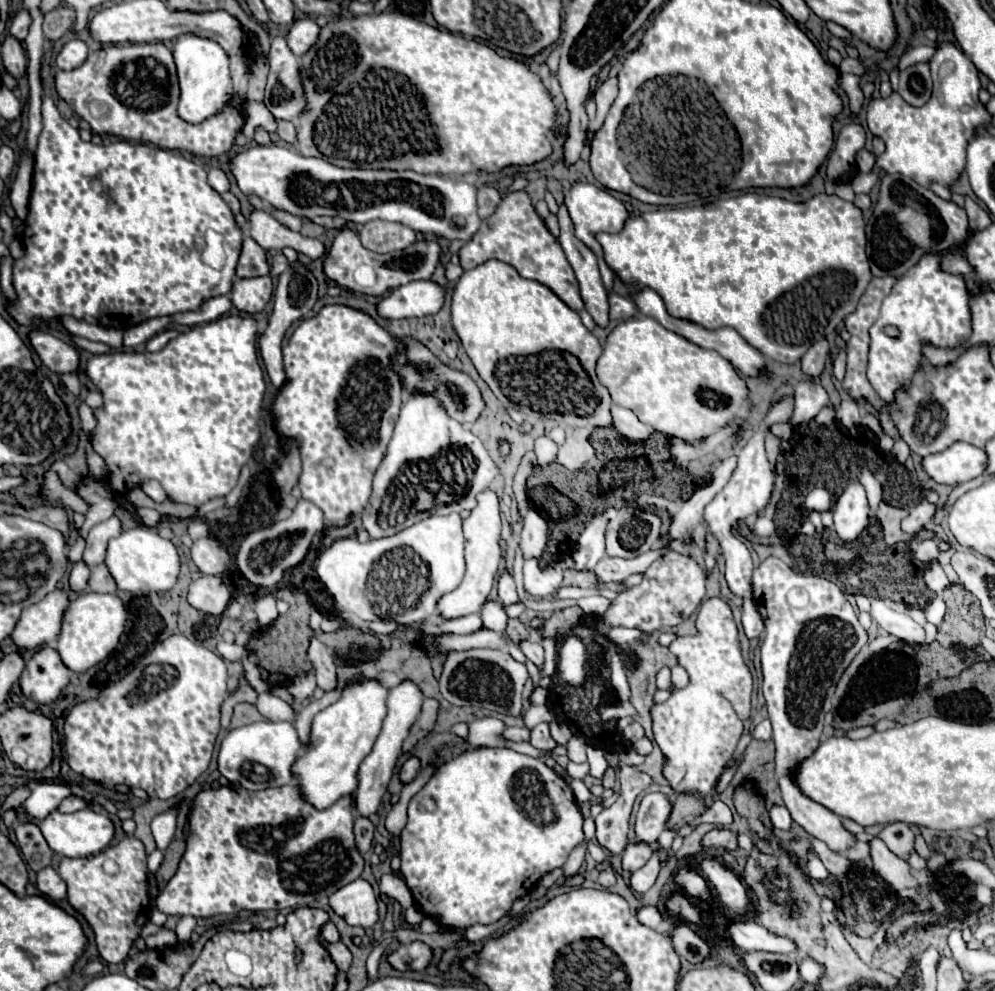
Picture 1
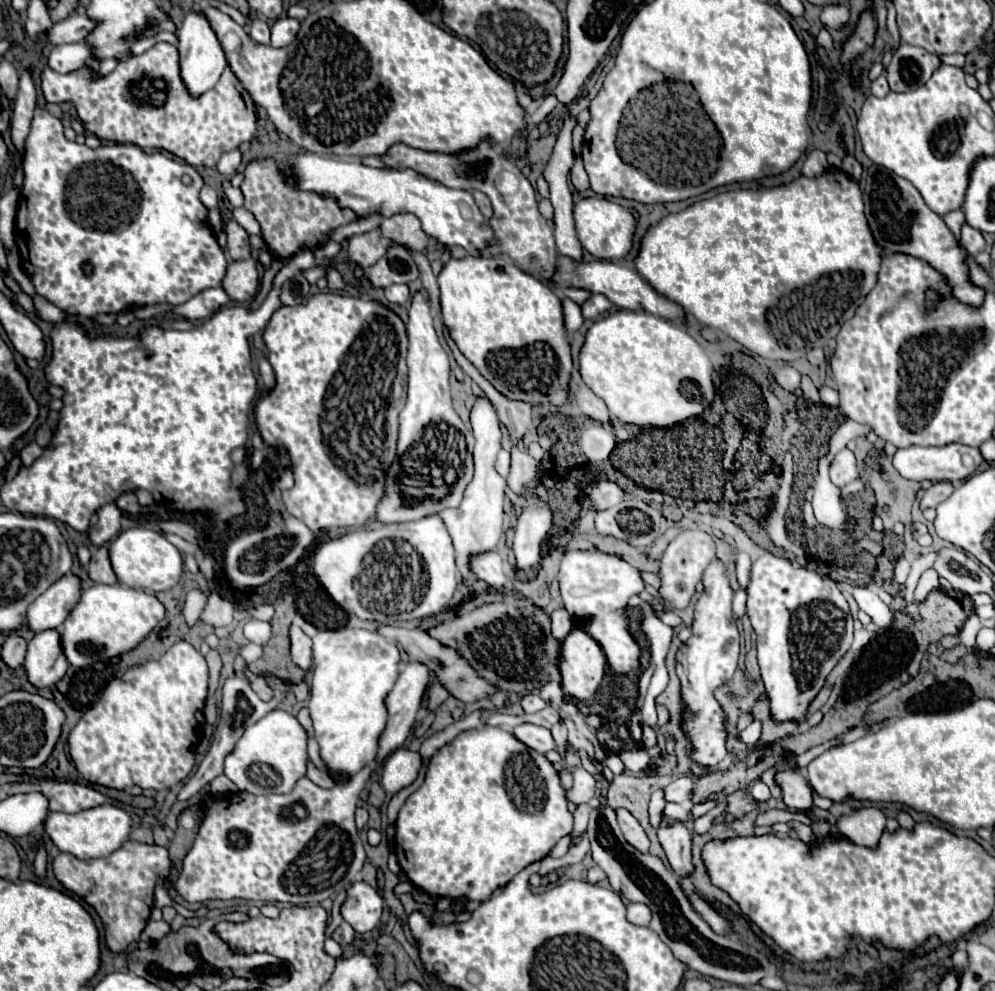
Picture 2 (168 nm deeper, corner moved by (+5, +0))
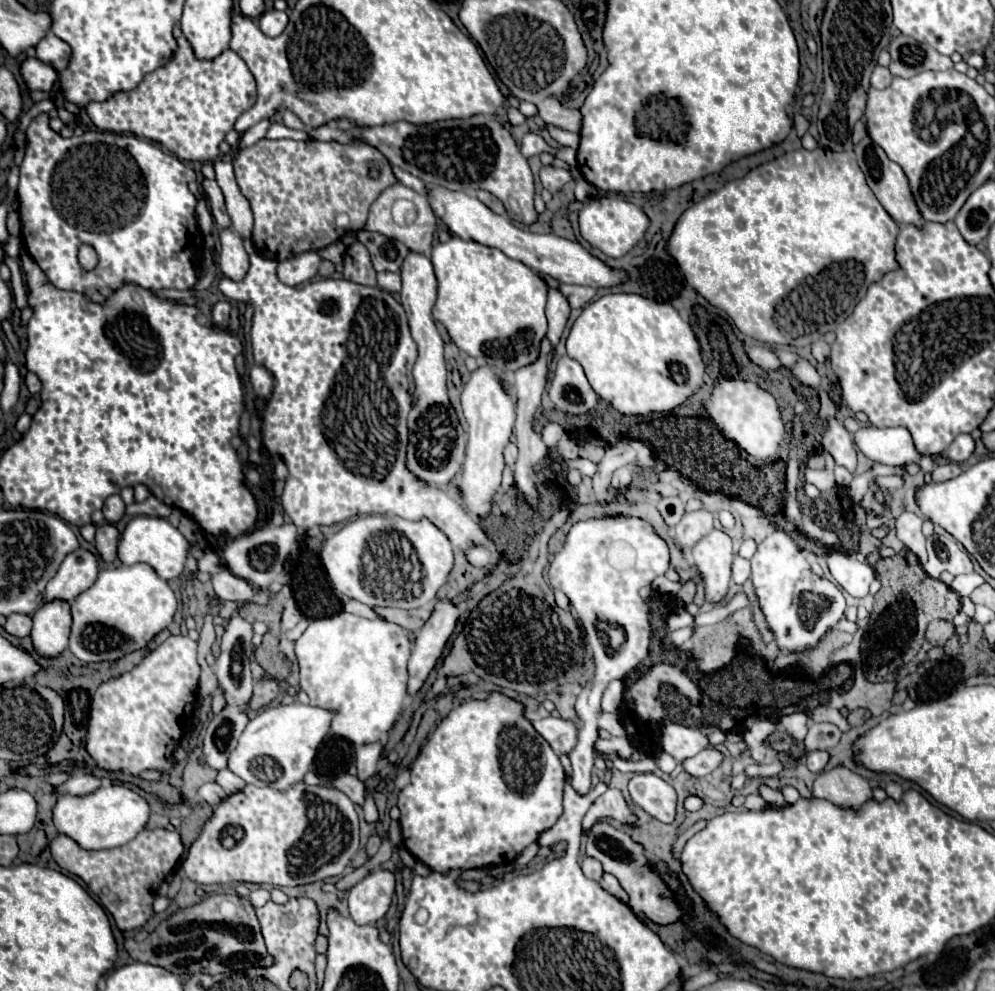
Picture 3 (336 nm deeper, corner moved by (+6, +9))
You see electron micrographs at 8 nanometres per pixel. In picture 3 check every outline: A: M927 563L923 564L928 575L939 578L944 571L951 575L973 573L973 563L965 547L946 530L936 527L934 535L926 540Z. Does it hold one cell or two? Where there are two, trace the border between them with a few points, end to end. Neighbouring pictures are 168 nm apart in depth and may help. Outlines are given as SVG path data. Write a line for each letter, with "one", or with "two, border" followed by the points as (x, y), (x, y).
A: one

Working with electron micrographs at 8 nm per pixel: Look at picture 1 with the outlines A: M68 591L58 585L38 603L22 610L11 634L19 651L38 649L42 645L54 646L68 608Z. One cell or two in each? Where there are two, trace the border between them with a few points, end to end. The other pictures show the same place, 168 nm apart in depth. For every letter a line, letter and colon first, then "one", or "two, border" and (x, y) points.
A: one

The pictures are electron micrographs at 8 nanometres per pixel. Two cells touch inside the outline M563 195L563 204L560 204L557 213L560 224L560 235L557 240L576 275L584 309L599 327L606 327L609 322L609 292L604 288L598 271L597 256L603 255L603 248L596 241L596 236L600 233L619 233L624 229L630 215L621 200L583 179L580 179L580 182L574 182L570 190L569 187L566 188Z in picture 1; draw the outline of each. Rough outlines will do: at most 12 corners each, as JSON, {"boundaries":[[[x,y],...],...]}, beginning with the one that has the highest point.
{"boundaries":[[[583,179],[566,188],[575,235],[603,255],[600,233],[629,220],[621,200]],[[564,203],[557,240],[576,275],[584,309],[609,322],[609,292],[597,255],[576,237]]]}

